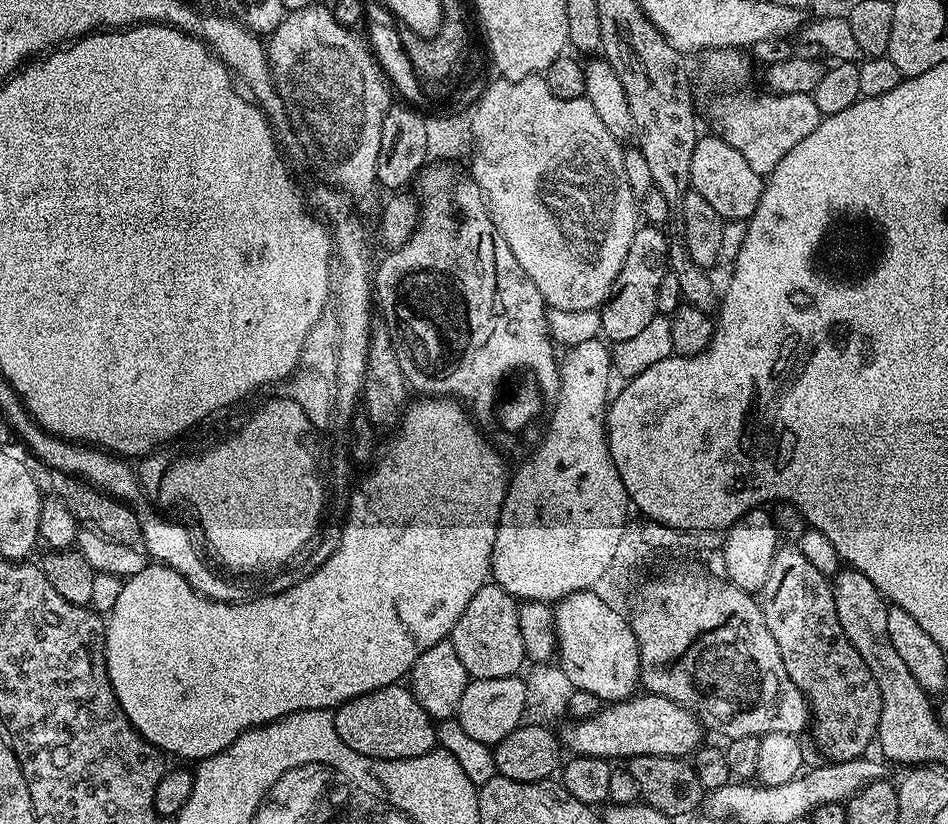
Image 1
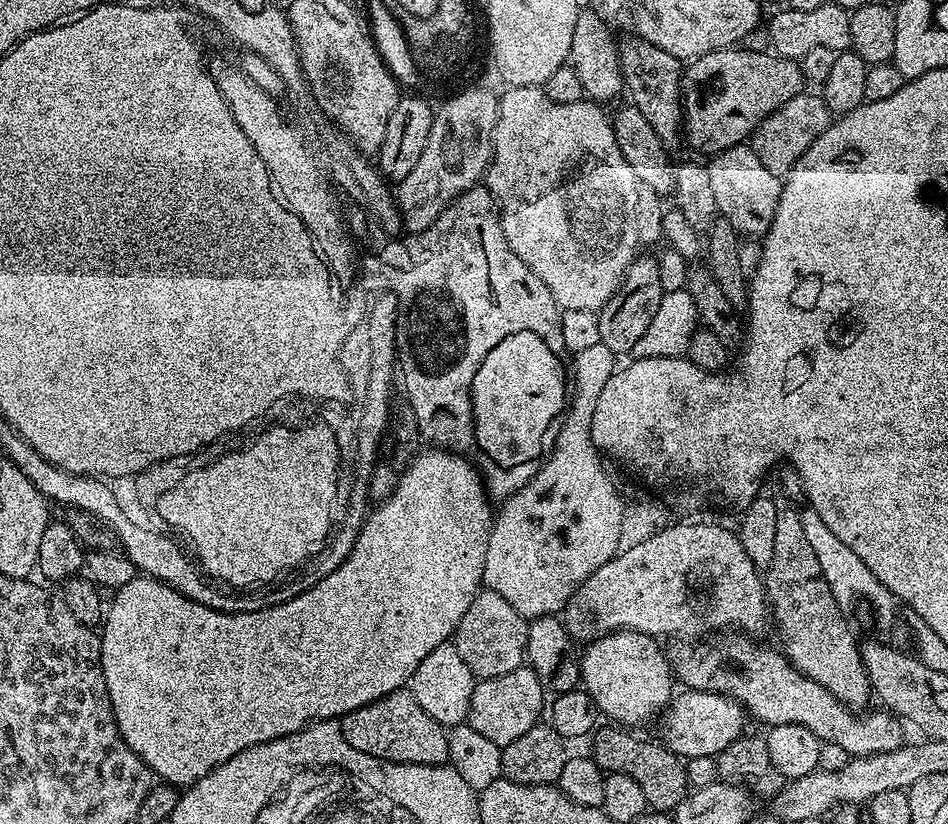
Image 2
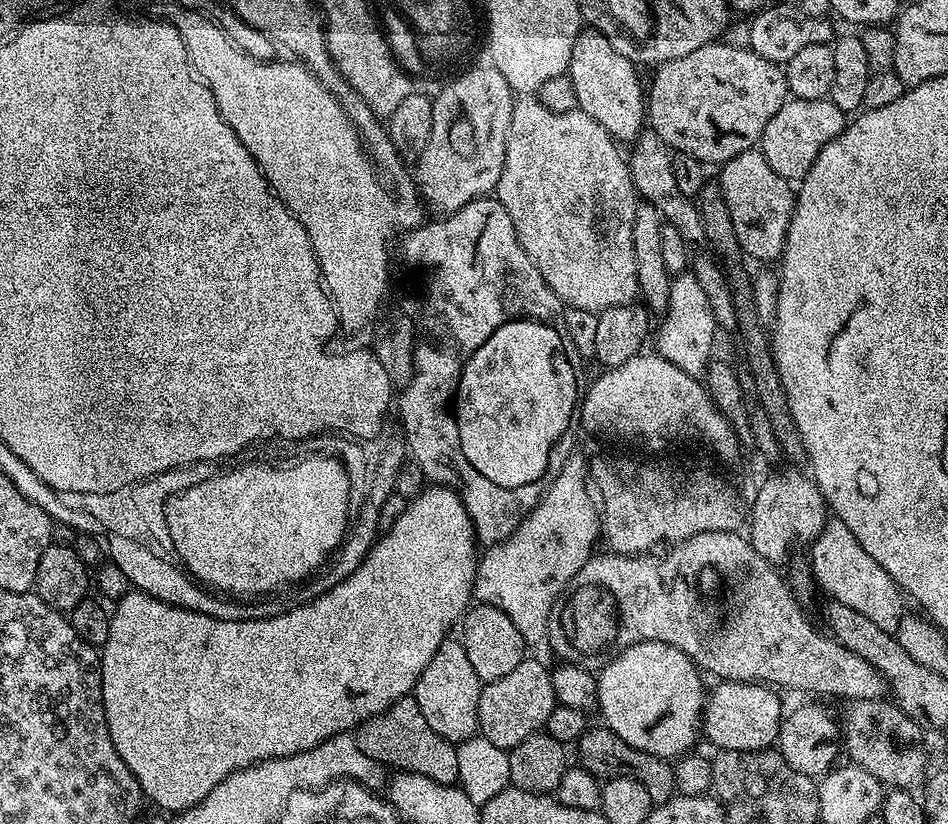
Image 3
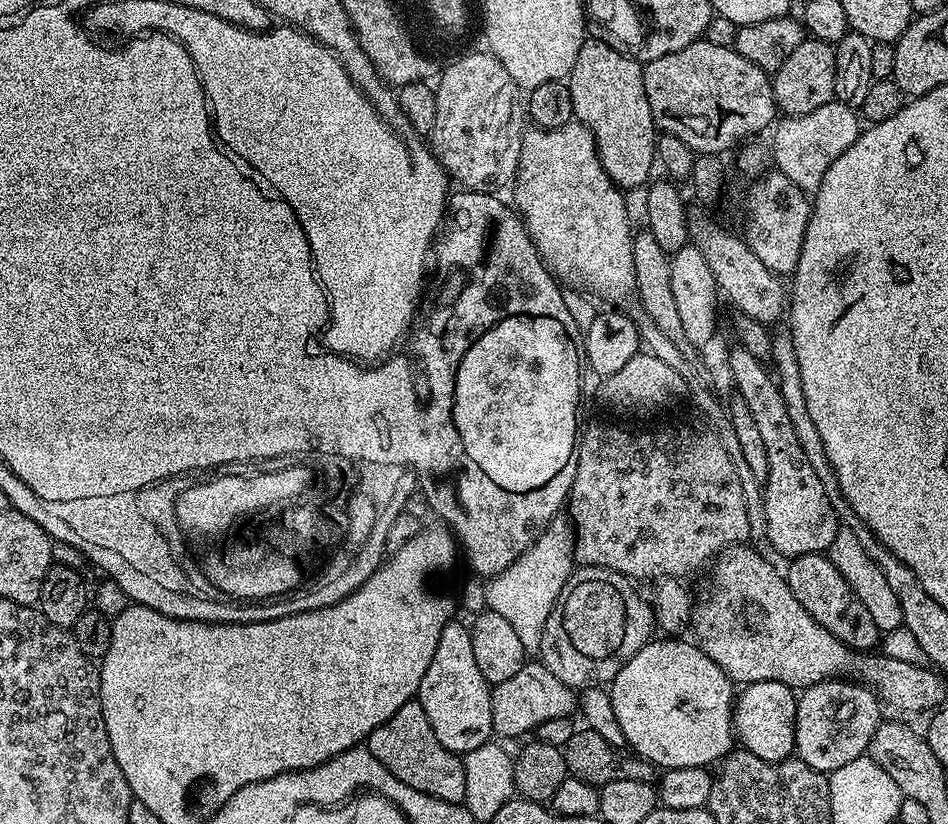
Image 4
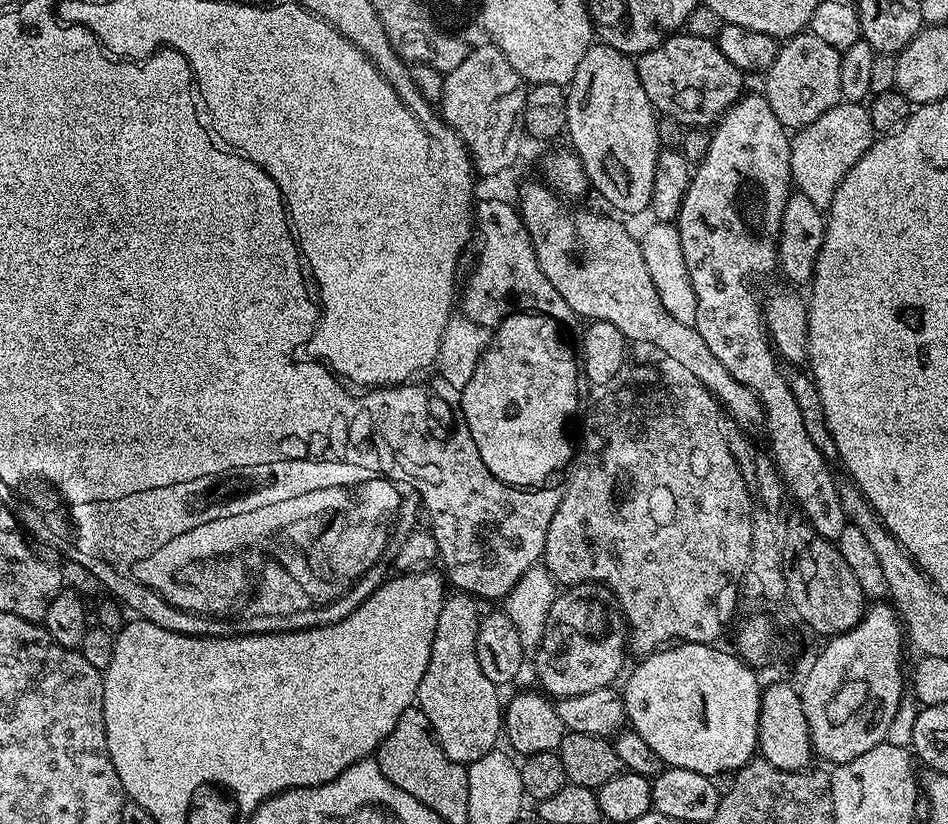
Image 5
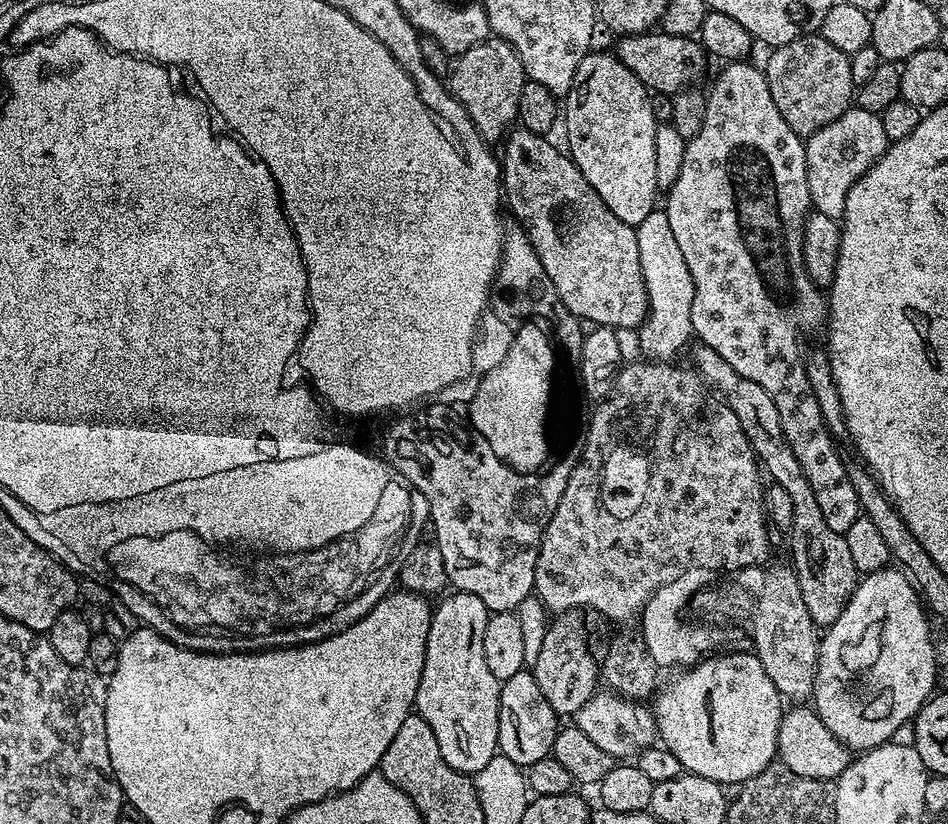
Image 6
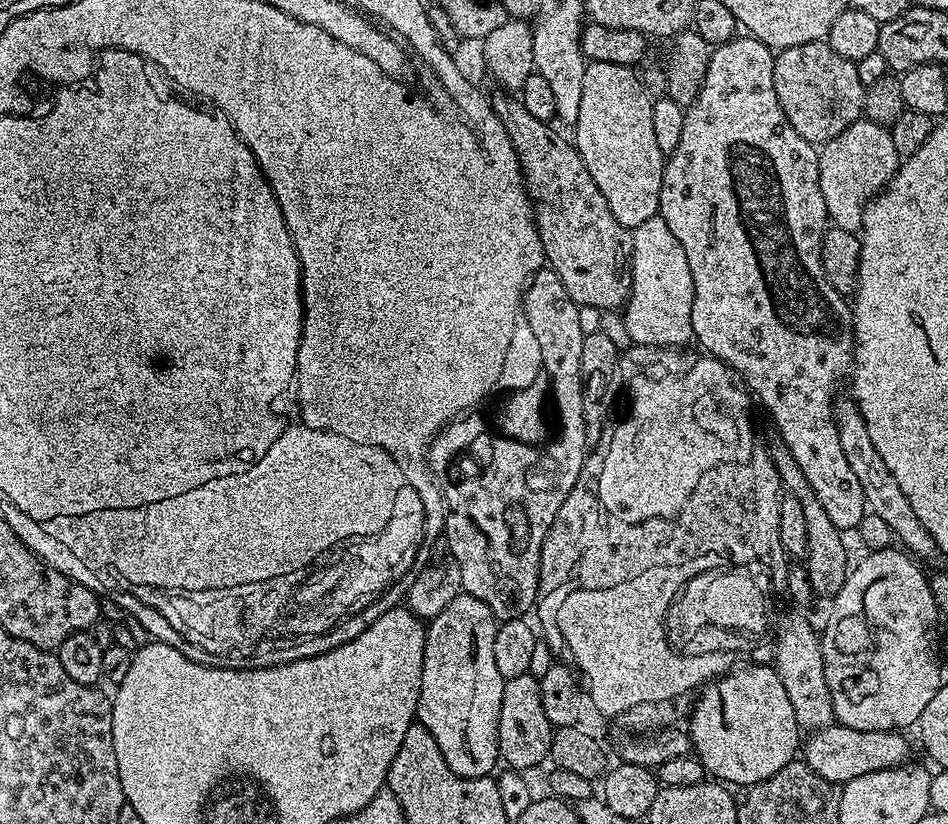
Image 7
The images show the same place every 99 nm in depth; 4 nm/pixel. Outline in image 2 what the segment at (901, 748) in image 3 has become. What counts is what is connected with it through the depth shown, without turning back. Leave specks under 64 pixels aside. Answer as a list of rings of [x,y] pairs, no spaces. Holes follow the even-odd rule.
[[[724,634],[717,644],[704,644],[696,648],[685,660],[675,661],[674,676],[677,681],[684,683],[685,689],[694,692],[717,692],[722,696],[730,696],[743,707],[749,717],[761,720],[767,726],[777,724],[797,724],[806,726],[822,742],[828,740],[837,744],[849,757],[870,756],[882,754],[886,751],[898,750],[906,744],[904,738],[905,725],[893,713],[887,710],[872,712],[868,710],[861,715],[847,704],[841,702],[826,686],[818,686],[810,678],[806,678],[797,668],[788,661],[783,651],[767,648],[764,644],[755,644],[753,637],[748,634]]]

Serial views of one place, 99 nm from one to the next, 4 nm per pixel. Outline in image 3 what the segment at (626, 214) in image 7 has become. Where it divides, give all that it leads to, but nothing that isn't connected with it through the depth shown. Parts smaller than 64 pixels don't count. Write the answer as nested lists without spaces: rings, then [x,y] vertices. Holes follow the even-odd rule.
[[[588,27],[581,30],[574,42],[574,54],[570,54],[566,75],[574,82],[579,111],[606,126],[613,140],[635,141],[646,124],[646,92],[643,87],[640,89],[635,66],[602,33]]]

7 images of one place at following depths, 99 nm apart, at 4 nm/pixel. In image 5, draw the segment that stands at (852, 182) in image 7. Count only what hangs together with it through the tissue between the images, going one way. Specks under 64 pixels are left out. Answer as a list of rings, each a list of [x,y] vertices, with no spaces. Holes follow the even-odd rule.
[[[841,102],[826,110],[822,118],[814,118],[814,122],[799,129],[791,137],[792,179],[799,195],[810,198],[814,206],[827,210],[842,178],[856,165],[858,158],[866,154],[872,145],[874,133],[867,107],[860,102]]]

